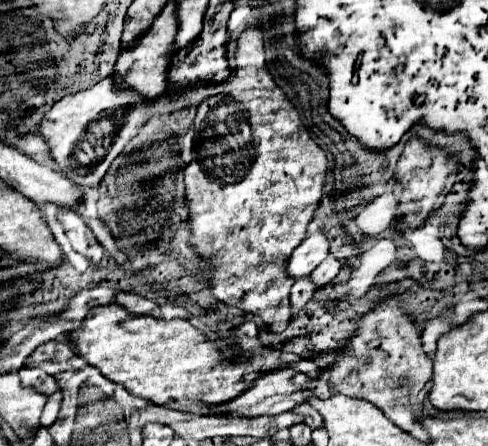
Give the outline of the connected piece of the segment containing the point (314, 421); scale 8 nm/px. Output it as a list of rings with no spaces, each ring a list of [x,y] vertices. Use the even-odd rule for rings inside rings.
[[[308,403],[296,405],[296,407],[292,409],[292,413],[300,413],[300,415],[304,417],[304,423],[306,423],[310,429],[316,429],[316,427],[322,425],[322,415],[320,415],[314,407],[310,407]]]

